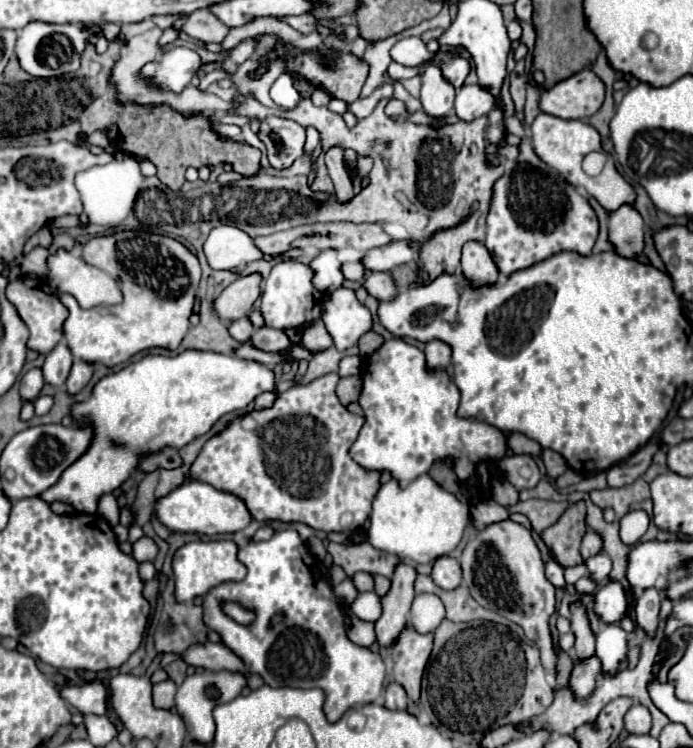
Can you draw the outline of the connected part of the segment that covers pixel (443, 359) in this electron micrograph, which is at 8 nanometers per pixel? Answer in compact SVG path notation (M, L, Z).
M429 341L425 347L429 369L445 369L451 363L451 349L443 341Z

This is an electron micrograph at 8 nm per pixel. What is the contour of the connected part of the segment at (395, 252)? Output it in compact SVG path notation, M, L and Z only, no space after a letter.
M395 241L381 249L369 249L363 253L361 263L367 271L391 271L397 265L405 265L413 259L413 249L407 241Z

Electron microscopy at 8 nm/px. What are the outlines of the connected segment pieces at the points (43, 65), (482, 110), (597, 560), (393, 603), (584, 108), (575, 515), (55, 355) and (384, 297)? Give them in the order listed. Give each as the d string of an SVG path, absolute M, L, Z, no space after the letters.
M29 23L27 27L21 29L21 35L17 39L17 47L15 53L19 57L21 67L33 75L33 77L59 77L65 73L73 73L79 69L79 57L85 49L85 43L91 41L95 43L97 37L105 31L105 37L109 41L115 41L115 37L119 35L119 25L109 23L105 27L99 25L91 25L89 29L81 29L79 25L49 25L49 23Z
M463 85L455 97L455 113L461 121L473 121L487 115L495 105L495 97L479 85Z
M597 553L597 555L589 557L585 561L585 565L587 565L587 571L589 571L591 581L603 583L603 581L609 579L609 573L611 573L611 559L609 559L609 555Z
M409 563L397 565L395 575L391 579L391 589L381 599L383 615L375 623L377 643L381 647L393 647L393 641L397 641L401 629L405 629L409 621L409 609L415 597L413 581L415 581L415 567Z
M583 69L551 89L543 89L539 109L561 119L587 119L601 107L603 95L601 79L591 69Z
M579 501L575 505L569 505L569 509L557 519L557 523L553 523L541 533L541 539L561 567L573 567L583 563L583 557L579 553L583 533L585 503Z
M61 341L53 351L47 353L45 363L41 367L45 383L49 383L53 387L55 385L57 387L63 387L65 381L67 381L67 375L71 371L71 363L73 363L73 355L69 353L65 341Z
M371 273L363 285L369 291L369 295L377 297L379 301L389 301L397 293L397 285L389 273Z

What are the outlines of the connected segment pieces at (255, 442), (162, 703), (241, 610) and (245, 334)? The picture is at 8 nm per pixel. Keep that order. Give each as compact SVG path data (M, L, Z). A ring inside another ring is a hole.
M329 373L315 379L309 385L291 387L289 391L281 393L271 409L251 411L245 417L235 419L225 431L211 437L195 463L191 465L191 479L207 481L215 489L229 491L245 501L253 519L257 521L299 521L307 523L313 529L331 533L343 531L343 515L351 513L351 527L355 529L369 519L373 497L379 491L379 473L365 471L349 457L349 447L357 439L359 429L363 427L365 419L361 415L343 413L347 411L335 395L339 375Z
M167 679L163 683L155 683L153 685L153 705L157 709L173 709L175 691L177 691L177 687L171 679Z
M225 603L223 609L225 609L225 613L227 613L229 617L233 617L237 623L245 623L245 625L249 625L249 623L253 621L253 613L251 613L249 609L237 605L237 603Z
M247 317L237 319L237 321L233 321L229 325L229 335L239 343L247 343L251 339L251 333L253 333L253 325L251 325L251 321Z

